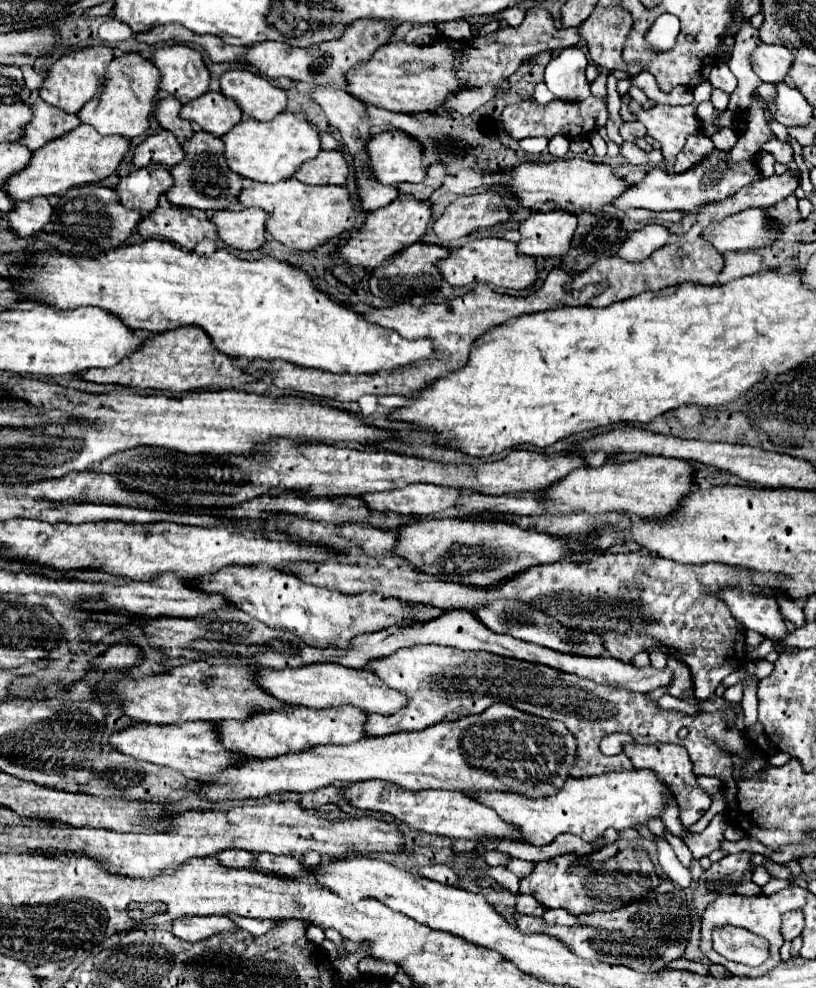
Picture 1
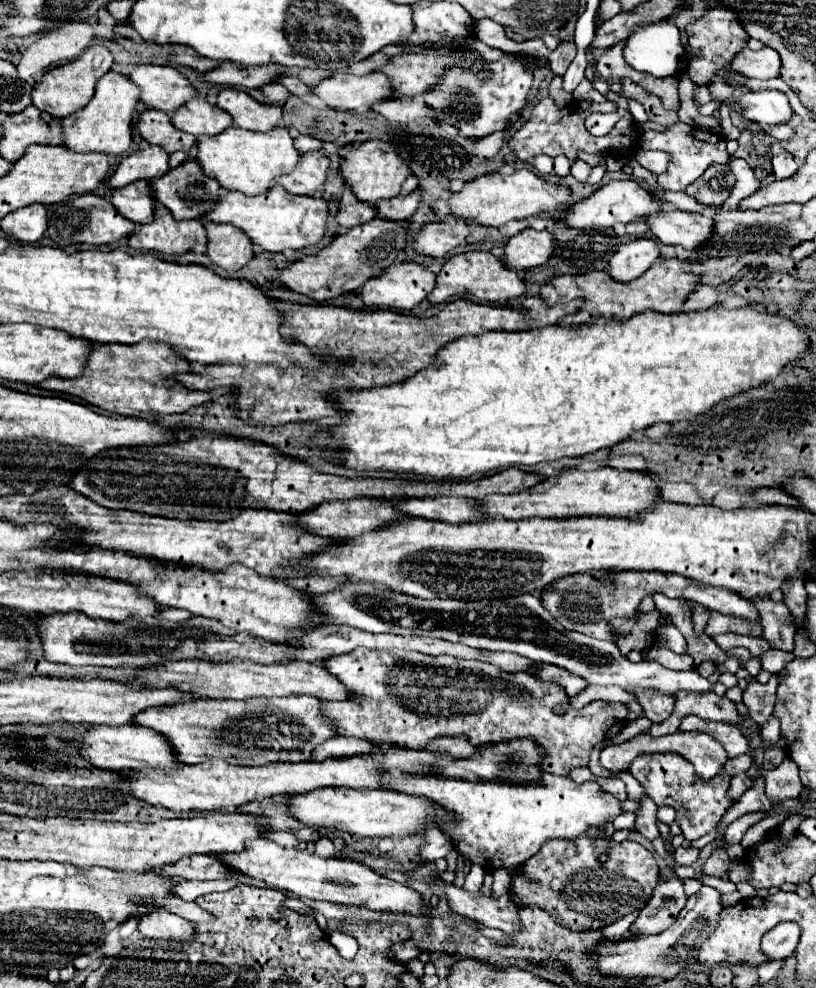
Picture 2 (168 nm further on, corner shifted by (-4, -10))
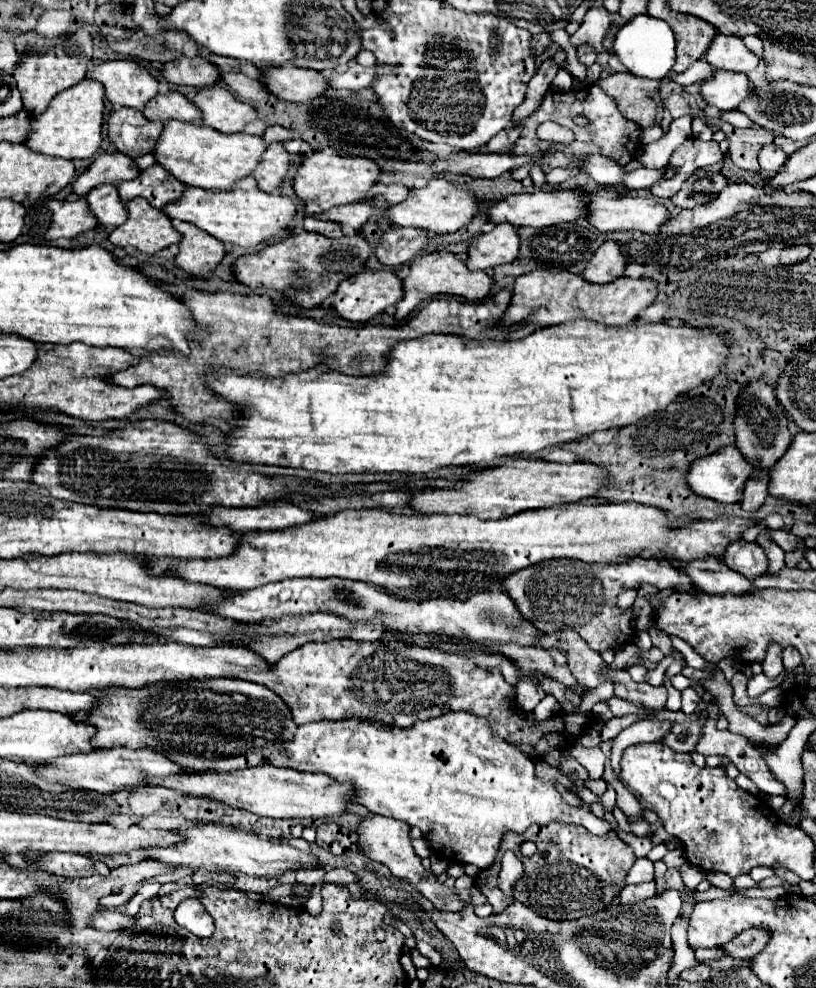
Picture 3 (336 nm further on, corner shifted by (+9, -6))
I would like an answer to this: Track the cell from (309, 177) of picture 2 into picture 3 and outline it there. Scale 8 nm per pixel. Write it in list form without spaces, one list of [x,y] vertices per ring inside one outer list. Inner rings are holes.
[[[281,142],[269,144],[267,152],[263,154],[261,162],[257,164],[255,172],[251,174],[259,188],[263,192],[279,192],[279,186],[283,184],[287,172],[291,166],[291,154],[285,150],[285,146]]]

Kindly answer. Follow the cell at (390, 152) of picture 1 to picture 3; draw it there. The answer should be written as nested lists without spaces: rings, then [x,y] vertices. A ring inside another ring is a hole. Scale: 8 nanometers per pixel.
[[[325,148],[317,152],[309,152],[309,156],[303,160],[297,176],[295,176],[295,192],[305,202],[317,202],[323,210],[329,210],[333,206],[343,206],[351,202],[365,200],[371,186],[379,180],[381,168],[371,158],[357,158],[347,156],[339,148]]]

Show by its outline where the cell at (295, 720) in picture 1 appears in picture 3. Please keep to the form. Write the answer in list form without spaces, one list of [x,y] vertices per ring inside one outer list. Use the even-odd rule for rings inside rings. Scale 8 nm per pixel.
[[[209,678],[209,680],[187,680],[173,684],[153,684],[139,690],[113,688],[107,690],[101,702],[89,710],[89,714],[77,714],[77,720],[87,720],[97,728],[93,738],[95,748],[151,748],[163,752],[173,762],[191,770],[235,770],[245,766],[267,764],[267,754],[281,750],[289,738],[293,738],[297,724],[285,702],[273,694],[267,686],[237,680],[237,678]]]

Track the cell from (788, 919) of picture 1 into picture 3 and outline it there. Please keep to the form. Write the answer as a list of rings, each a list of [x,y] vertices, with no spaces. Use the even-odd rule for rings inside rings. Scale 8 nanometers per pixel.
[[[749,928],[749,930],[741,932],[739,936],[735,936],[723,948],[733,958],[755,958],[765,948],[765,942],[769,942],[769,930],[765,930],[765,928]]]

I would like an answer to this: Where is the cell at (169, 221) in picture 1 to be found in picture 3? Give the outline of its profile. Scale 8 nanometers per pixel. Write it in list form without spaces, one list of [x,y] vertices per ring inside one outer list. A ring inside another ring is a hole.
[[[133,198],[127,202],[129,218],[125,224],[117,226],[109,240],[113,246],[127,248],[133,246],[139,252],[155,254],[171,244],[179,244],[181,234],[177,234],[171,218],[145,202],[145,198]]]

